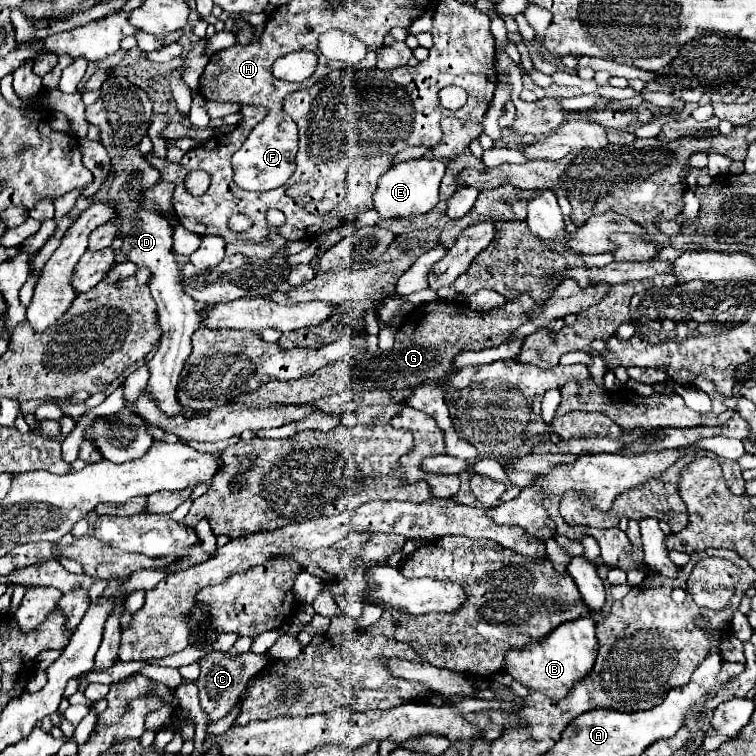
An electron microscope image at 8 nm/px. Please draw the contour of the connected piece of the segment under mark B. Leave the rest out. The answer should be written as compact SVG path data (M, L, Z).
M575 618L567 624L561 624L559 628L555 628L555 632L551 632L551 636L545 636L543 640L531 640L531 644L527 644L527 648L513 648L511 652L507 652L505 656L505 672L513 676L513 680L521 682L523 686L527 686L533 692L543 692L549 698L561 700L567 696L569 688L581 680L595 664L597 658L597 638L595 638L595 622L591 618Z

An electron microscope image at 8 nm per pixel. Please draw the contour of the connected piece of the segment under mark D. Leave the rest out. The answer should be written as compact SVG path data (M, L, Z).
M111 74L101 86L99 100L93 106L85 108L85 118L89 124L101 130L101 144L107 148L113 170L117 174L109 190L109 202L119 210L117 224L119 224L119 232L123 238L121 252L125 254L127 260L135 262L139 268L151 270L149 290L151 290L153 300L157 302L157 314L159 314L159 326L163 330L163 338L157 346L157 352L153 352L153 356L147 362L147 368L149 368L147 394L157 402L157 408L163 414L175 416L175 412L179 412L181 408L177 400L179 374L185 366L187 356L191 354L191 336L201 326L201 322L199 322L197 306L193 298L187 296L179 284L181 276L179 276L179 268L177 268L177 262L171 250L171 244L173 244L171 224L159 212L143 210L139 202L141 192L159 182L159 172L151 168L147 160L141 156L141 152L137 150L137 144L147 134L147 128L151 124L153 104L141 88L137 88L135 84L131 84L129 80L121 76Z

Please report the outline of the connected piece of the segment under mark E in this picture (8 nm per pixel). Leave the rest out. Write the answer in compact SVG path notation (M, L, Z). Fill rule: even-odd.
M433 158L407 160L391 166L391 170L379 178L379 186L373 194L375 210L379 212L381 218L409 218L431 212L439 202L437 194L443 174L445 174L445 164Z

